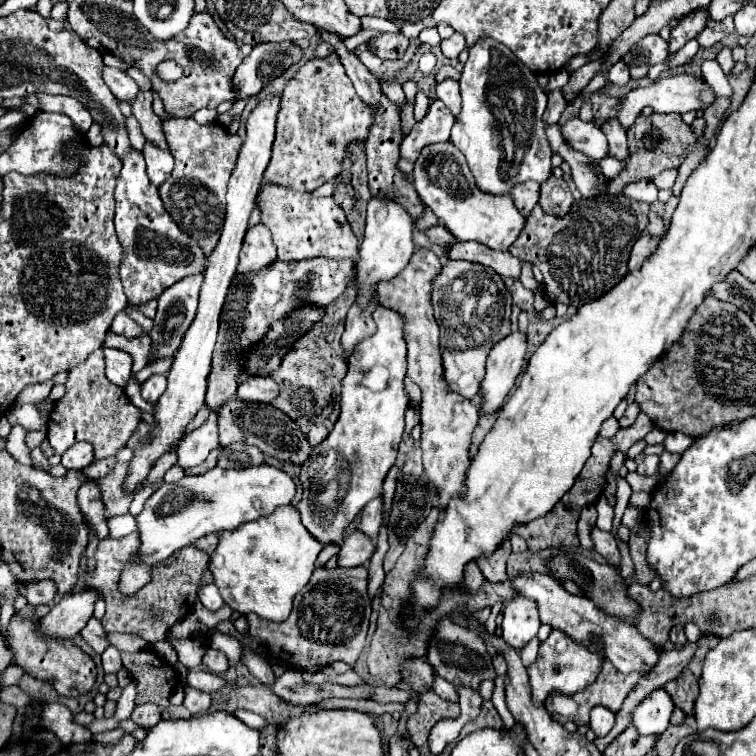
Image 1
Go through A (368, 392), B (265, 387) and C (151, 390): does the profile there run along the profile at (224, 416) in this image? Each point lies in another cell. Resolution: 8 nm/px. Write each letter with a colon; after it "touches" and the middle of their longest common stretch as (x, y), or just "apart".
A: touches (307, 457)
B: touches (252, 401)
C: apart

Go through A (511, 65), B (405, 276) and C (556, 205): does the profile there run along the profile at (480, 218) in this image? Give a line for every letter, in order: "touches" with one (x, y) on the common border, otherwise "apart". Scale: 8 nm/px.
A: touches (472, 173)
B: apart
C: apart

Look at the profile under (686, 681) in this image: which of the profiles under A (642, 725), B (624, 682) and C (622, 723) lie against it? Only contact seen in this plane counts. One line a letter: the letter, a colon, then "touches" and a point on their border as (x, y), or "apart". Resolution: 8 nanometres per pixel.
A: touches (669, 695)
B: apart
C: touches (676, 677)

